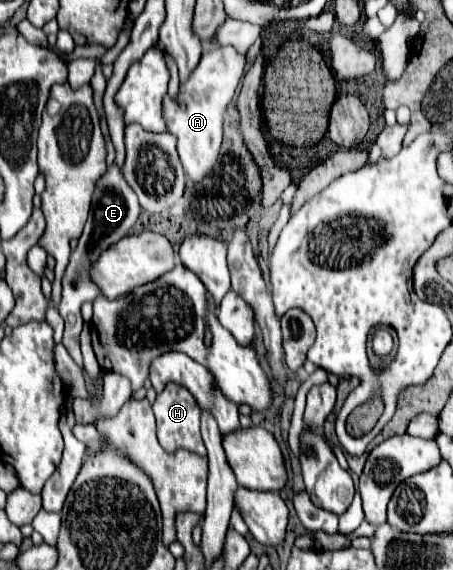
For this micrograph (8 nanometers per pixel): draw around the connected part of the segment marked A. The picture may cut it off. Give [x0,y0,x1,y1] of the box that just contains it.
[164,46,246,184]

